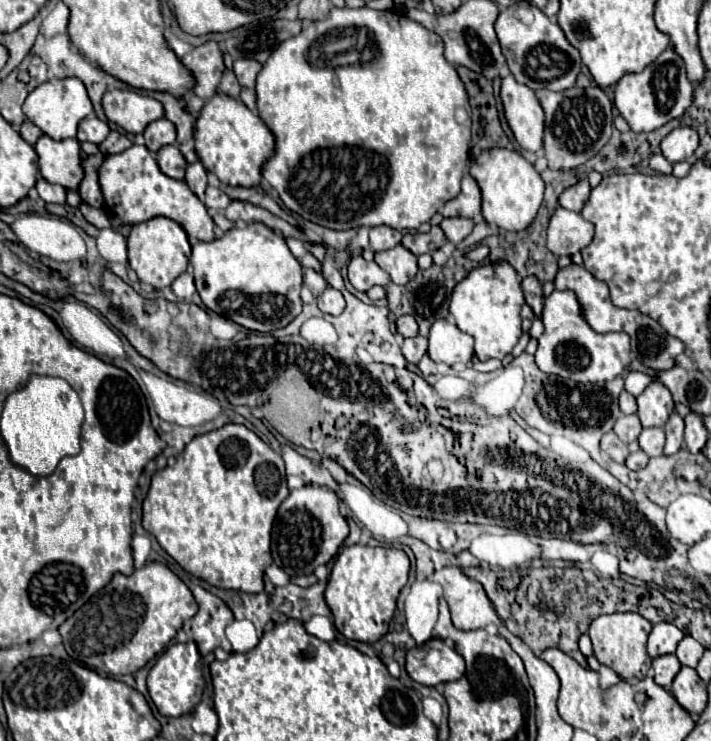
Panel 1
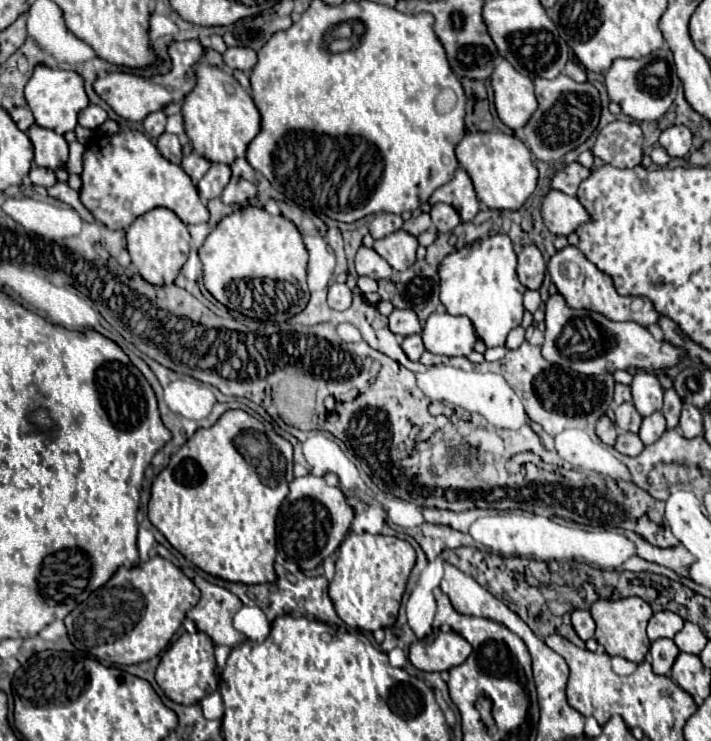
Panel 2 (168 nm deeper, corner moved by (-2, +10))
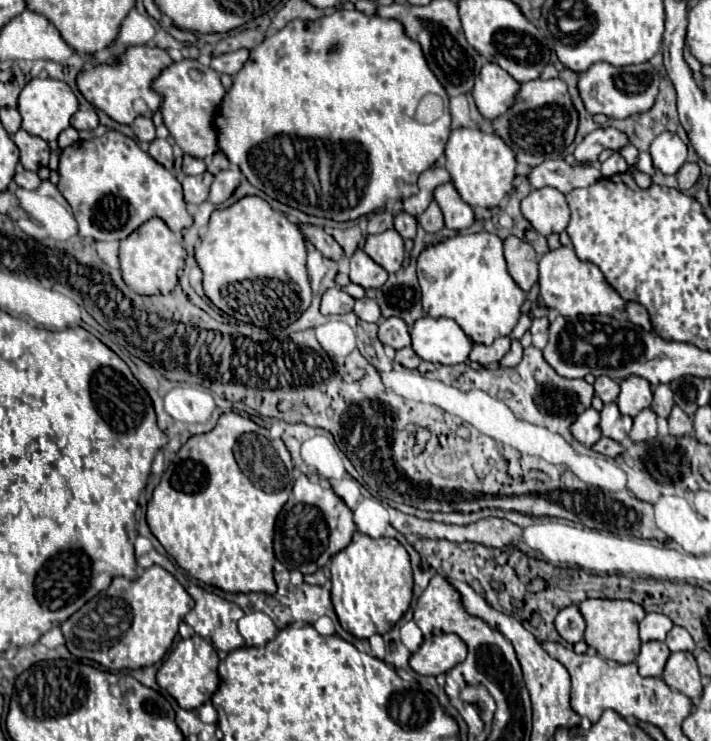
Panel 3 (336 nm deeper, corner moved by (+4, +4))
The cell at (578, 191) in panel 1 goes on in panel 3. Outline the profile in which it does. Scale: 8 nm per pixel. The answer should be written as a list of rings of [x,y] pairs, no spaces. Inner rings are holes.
[[[556,158],[556,160],[546,160],[540,166],[532,168],[528,178],[534,188],[552,186],[552,188],[560,190],[562,194],[568,194],[574,188],[586,188],[586,186],[594,184],[596,180],[602,178],[602,172],[588,164],[570,166],[562,158]]]

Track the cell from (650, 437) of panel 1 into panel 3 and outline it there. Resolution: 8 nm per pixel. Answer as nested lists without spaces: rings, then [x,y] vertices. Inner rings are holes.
[[[646,408],[634,418],[630,440],[632,442],[644,442],[644,440],[654,438],[654,436],[656,436],[656,414],[650,408]]]

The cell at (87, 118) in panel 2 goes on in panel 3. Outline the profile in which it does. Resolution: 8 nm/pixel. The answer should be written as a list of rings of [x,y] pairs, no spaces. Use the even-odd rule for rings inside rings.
[[[90,108],[90,110],[78,110],[74,116],[72,116],[72,128],[76,130],[94,130],[98,126],[98,116],[96,112]]]

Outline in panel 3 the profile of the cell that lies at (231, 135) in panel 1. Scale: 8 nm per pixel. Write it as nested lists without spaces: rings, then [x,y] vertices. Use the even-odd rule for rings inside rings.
[[[198,60],[172,62],[154,80],[154,90],[164,96],[164,104],[160,108],[164,124],[170,130],[172,140],[182,148],[184,154],[204,160],[206,156],[212,158],[216,152],[220,152],[214,118],[220,110],[226,88],[222,86],[218,72],[214,72],[208,66],[202,66]]]

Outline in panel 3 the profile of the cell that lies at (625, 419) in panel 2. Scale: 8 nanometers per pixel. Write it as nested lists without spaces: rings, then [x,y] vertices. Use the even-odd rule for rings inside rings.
[[[606,404],[604,410],[600,412],[602,420],[600,420],[600,428],[602,434],[616,440],[616,442],[626,442],[628,434],[632,430],[632,418],[620,414],[616,404]]]

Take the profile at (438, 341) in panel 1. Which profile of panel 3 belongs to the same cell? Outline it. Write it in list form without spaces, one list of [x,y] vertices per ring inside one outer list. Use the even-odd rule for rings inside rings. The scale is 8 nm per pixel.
[[[424,316],[414,322],[410,336],[416,356],[426,362],[460,364],[472,350],[472,340],[450,318]]]

